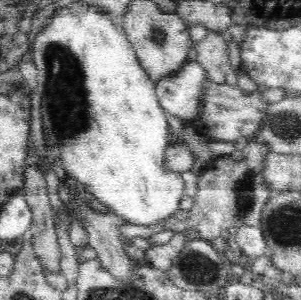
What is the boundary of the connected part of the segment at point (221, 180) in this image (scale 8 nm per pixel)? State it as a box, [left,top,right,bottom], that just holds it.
[120,137,272,242]

